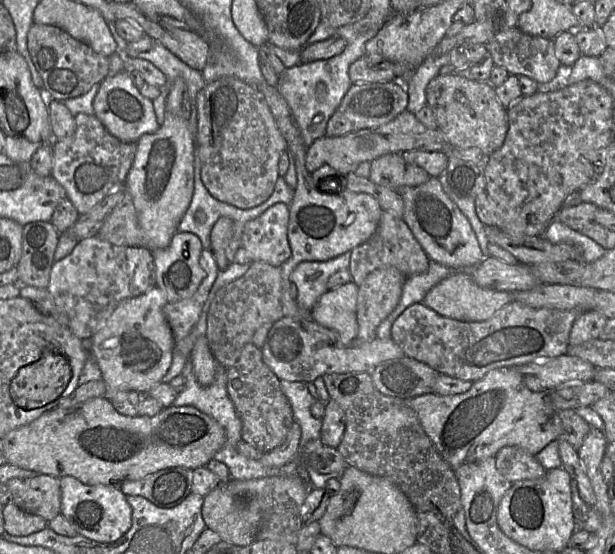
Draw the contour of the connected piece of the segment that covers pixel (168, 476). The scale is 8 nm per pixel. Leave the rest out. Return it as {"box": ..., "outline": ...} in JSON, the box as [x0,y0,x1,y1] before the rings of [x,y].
{"box":[120,467,192,508],"outline":[[[174,467],[140,480],[126,482],[120,490],[126,496],[142,496],[158,507],[172,508],[192,493],[192,482],[192,469]]]}

